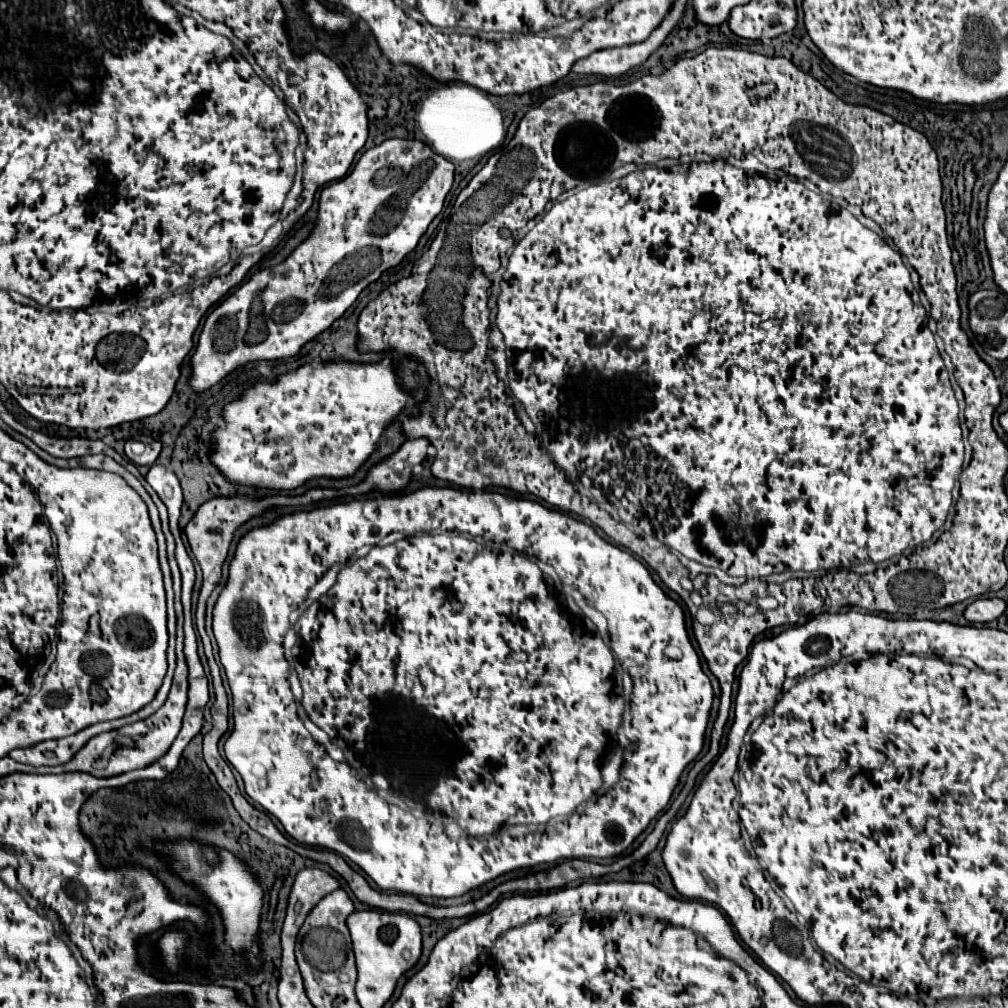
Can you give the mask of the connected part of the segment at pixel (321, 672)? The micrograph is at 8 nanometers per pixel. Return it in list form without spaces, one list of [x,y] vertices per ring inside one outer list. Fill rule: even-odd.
[[[421,488],[421,490],[417,490],[417,492],[413,492],[413,494],[397,494],[397,496],[381,496],[381,498],[373,498],[373,500],[353,500],[353,502],[349,502],[349,504],[335,504],[335,506],[319,506],[319,508],[317,508],[317,510],[311,510],[311,512],[297,512],[297,514],[291,514],[291,516],[283,516],[283,518],[279,518],[279,520],[277,520],[277,522],[275,522],[275,524],[271,524],[271,526],[269,526],[269,528],[255,528],[255,530],[253,530],[253,532],[247,532],[247,534],[245,534],[245,536],[243,536],[243,538],[241,538],[241,542],[239,542],[239,546],[237,546],[237,552],[235,552],[235,558],[233,558],[233,560],[231,560],[231,566],[229,566],[229,580],[227,580],[227,584],[225,584],[225,588],[223,588],[223,592],[221,592],[221,594],[219,594],[219,600],[217,600],[217,604],[215,604],[215,610],[213,610],[213,634],[215,634],[215,640],[217,640],[217,646],[219,646],[219,660],[221,660],[221,664],[223,664],[223,668],[225,668],[225,674],[227,674],[227,680],[229,680],[229,688],[231,688],[231,698],[233,698],[233,732],[231,732],[231,734],[229,734],[229,738],[227,738],[227,740],[225,740],[225,746],[223,746],[223,750],[225,750],[225,756],[227,756],[227,760],[229,760],[229,764],[231,764],[231,766],[233,766],[233,768],[235,768],[235,770],[237,770],[237,772],[239,772],[239,774],[241,774],[241,778],[243,778],[243,782],[245,782],[245,792],[247,792],[247,796],[249,796],[249,798],[251,798],[251,800],[253,800],[253,802],[257,802],[257,804],[261,804],[261,808],[263,808],[263,810],[265,810],[265,812],[269,812],[269,814],[273,814],[273,816],[275,816],[275,818],[277,818],[277,820],[279,820],[279,822],[281,822],[281,824],[283,824],[283,828],[285,828],[285,832],[287,832],[287,834],[289,834],[289,836],[291,836],[291,838],[295,838],[295,840],[297,840],[297,842],[301,842],[301,844],[307,844],[307,846],[319,846],[319,848],[327,848],[327,850],[331,850],[331,852],[337,852],[337,854],[339,854],[339,856],[343,856],[343,858],[349,858],[349,860],[351,860],[351,862],[355,862],[355,864],[357,864],[357,866],[359,866],[359,868],[361,868],[361,870],[363,870],[363,872],[365,872],[365,874],[367,874],[367,876],[369,876],[369,878],[371,878],[371,880],[373,880],[373,882],[375,882],[375,884],[377,884],[377,886],[379,886],[379,888],[381,888],[381,890],[385,890],[385,892],[391,892],[391,890],[393,890],[393,892],[405,892],[405,894],[413,894],[413,896],[435,896],[435,898],[453,898],[453,896],[463,896],[463,894],[465,894],[465,892],[469,892],[469,890],[473,890],[473,888],[477,888],[477,886],[481,886],[481,884],[485,884],[485,882],[491,882],[491,880],[495,880],[495,878],[497,878],[497,876],[503,876],[503,874],[507,874],[507,872],[511,872],[511,870],[519,870],[519,868],[533,868],[533,866],[539,866],[539,864],[553,864],[553,862],[559,862],[559,860],[569,860],[569,858],[585,858],[585,860],[587,860],[587,858],[609,858],[609,856],[617,856],[617,854],[621,854],[621,852],[623,852],[623,850],[625,850],[625,848],[629,848],[629,844],[631,844],[631,842],[633,842],[633,840],[635,840],[635,838],[637,838],[637,836],[639,836],[639,834],[641,834],[641,832],[643,832],[643,830],[645,830],[645,828],[647,828],[647,826],[649,826],[649,822],[651,822],[651,820],[653,820],[653,818],[655,818],[655,816],[657,816],[657,814],[659,814],[659,812],[661,812],[661,810],[663,810],[663,808],[665,808],[665,806],[667,806],[667,802],[669,802],[669,798],[671,798],[671,794],[673,794],[673,790],[675,790],[675,786],[677,786],[677,782],[679,782],[679,776],[681,776],[681,772],[683,772],[683,770],[685,770],[685,768],[687,768],[687,764],[689,764],[689,762],[693,762],[693,760],[695,760],[695,758],[697,758],[697,756],[699,756],[699,752],[701,752],[701,748],[703,748],[703,738],[705,738],[705,728],[707,728],[707,720],[709,720],[709,710],[711,710],[711,704],[713,704],[713,688],[711,688],[711,682],[709,682],[709,678],[707,678],[707,676],[705,676],[705,672],[703,672],[703,670],[701,670],[701,662],[699,662],[699,656],[697,656],[697,652],[695,652],[695,648],[693,648],[693,646],[691,646],[691,640],[689,640],[689,634],[687,634],[687,630],[685,630],[685,616],[683,616],[683,610],[681,610],[681,606],[679,606],[679,604],[677,604],[677,602],[673,602],[673,600],[671,600],[671,598],[669,598],[669,596],[667,596],[667,594],[665,594],[665,592],[663,592],[663,590],[661,590],[661,588],[659,588],[659,586],[657,586],[657,584],[655,584],[655,582],[653,582],[653,578],[651,578],[651,574],[649,574],[649,570],[647,570],[647,568],[645,568],[645,566],[643,566],[643,564],[641,564],[641,562],[639,562],[639,560],[635,560],[635,558],[633,558],[633,556],[631,556],[631,554],[629,554],[629,552],[625,552],[625,550],[621,550],[621,548],[617,548],[617,546],[613,546],[613,544],[609,544],[609,542],[607,542],[607,540],[603,540],[603,538],[601,538],[601,536],[599,536],[599,534],[597,534],[597,532],[595,532],[595,530],[593,530],[593,528],[591,528],[591,526],[589,526],[589,524],[585,524],[585,522],[581,522],[581,520],[575,520],[575,518],[571,518],[571,516],[567,516],[567,514],[561,514],[561,512],[557,512],[557,510],[547,510],[547,508],[543,508],[543,506],[541,506],[541,504],[537,504],[537,502],[531,502],[531,500],[521,500],[521,498],[515,498],[515,500],[513,500],[513,498],[507,498],[507,496],[503,496],[503,494],[497,494],[497,492],[481,492],[481,490],[479,490],[479,492],[463,492],[463,490],[455,490],[455,488]],[[435,530],[445,530],[445,532],[441,532],[441,534],[435,534],[435,536],[429,536],[429,534],[421,534],[421,532],[435,532]],[[455,532],[461,532],[461,534],[471,534],[471,536],[481,536],[481,538],[487,538],[487,540],[491,540],[491,542],[503,542],[503,544],[507,544],[507,546],[511,546],[511,548],[513,548],[513,550],[517,550],[517,552],[507,552],[507,550],[499,550],[499,548],[497,548],[497,546],[499,546],[499,544],[491,544],[491,542],[485,542],[485,540],[475,540],[475,538],[469,538],[469,536],[461,536],[461,534],[455,534]],[[377,544],[379,544],[379,545],[380,545],[380,546],[379,546],[379,548],[371,548],[371,552],[369,552],[369,554],[367,554],[367,556],[365,556],[365,558],[359,558],[359,560],[355,560],[355,562],[349,562],[349,564],[345,564],[345,566],[343,566],[343,568],[341,568],[341,567],[342,567],[342,565],[341,565],[341,564],[339,564],[339,562],[341,562],[341,560],[349,560],[349,558],[351,558],[351,556],[353,556],[353,554],[355,554],[355,552],[357,552],[357,550],[359,550],[359,548],[361,548],[361,546],[377,546]],[[519,552],[523,552],[523,554],[527,554],[527,556],[531,556],[531,558],[537,558],[537,560],[543,560],[543,562],[549,562],[549,564],[551,564],[551,566],[553,566],[553,568],[555,568],[555,572],[557,572],[557,574],[559,574],[559,578],[561,578],[561,582],[563,582],[563,584],[565,584],[565,586],[571,586],[571,588],[575,588],[575,590],[579,590],[579,592],[581,592],[581,594],[583,594],[583,598],[585,598],[585,600],[587,600],[587,602],[589,602],[589,604],[593,604],[593,606],[595,606],[595,608],[597,608],[597,610],[599,610],[599,612],[601,612],[601,614],[603,614],[603,616],[605,616],[605,618],[607,618],[607,638],[609,638],[609,646],[611,646],[611,650],[613,650],[613,654],[615,654],[615,658],[617,658],[617,662],[619,662],[619,664],[621,664],[621,666],[623,666],[623,670],[625,670],[625,671],[623,671],[623,672],[622,672],[622,668],[621,668],[621,667],[620,667],[620,668],[619,668],[619,664],[617,664],[617,665],[616,665],[616,666],[615,666],[615,667],[614,667],[614,673],[615,673],[615,676],[620,676],[620,678],[621,678],[621,683],[622,683],[622,688],[623,688],[623,691],[622,691],[622,692],[623,692],[623,694],[619,694],[619,690],[617,690],[617,688],[615,688],[615,676],[613,676],[613,654],[611,654],[611,650],[609,650],[609,648],[607,648],[607,644],[605,644],[605,642],[603,642],[603,640],[601,640],[601,636],[599,636],[599,634],[597,634],[597,632],[595,632],[595,626],[593,626],[593,622],[591,622],[591,620],[587,620],[587,618],[583,618],[583,616],[581,616],[581,614],[575,614],[575,612],[573,612],[573,608],[577,608],[577,604],[575,604],[575,602],[573,602],[573,600],[569,600],[569,604],[567,604],[567,602],[565,602],[565,600],[559,600],[559,594],[557,594],[557,592],[555,592],[555,590],[553,590],[553,588],[549,588],[549,586],[547,586],[547,584],[545,584],[545,582],[543,582],[543,576],[541,576],[541,570],[539,570],[539,568],[537,568],[537,564],[535,564],[535,562],[533,562],[533,560],[531,560],[531,558],[527,558],[527,556],[523,556],[523,554],[519,554]],[[283,636],[284,636],[284,638],[296,638],[296,639],[297,639],[297,660],[299,660],[299,662],[301,662],[301,664],[303,664],[303,672],[301,672],[301,674],[299,674],[299,678],[301,678],[301,684],[300,684],[300,680],[299,680],[299,678],[298,678],[298,675],[297,675],[297,673],[296,673],[296,672],[295,672],[295,671],[294,671],[294,670],[292,670],[292,673],[290,673],[290,676],[289,676],[289,670],[291,670],[291,668],[289,668],[289,662],[287,662],[287,660],[285,660],[285,654],[283,654]],[[461,644],[463,644],[463,646],[467,646],[467,648],[465,648],[465,650],[463,650],[463,652],[459,652],[459,654],[455,654],[455,656],[453,656],[453,658],[451,658],[451,660],[447,660],[447,662],[445,662],[445,664],[443,664],[443,662],[441,662],[441,664],[433,664],[433,662],[429,662],[429,660],[425,660],[425,658],[423,658],[423,662],[421,662],[421,660],[419,660],[419,658],[417,658],[417,660],[415,660],[415,662],[413,662],[413,664],[411,664],[411,656],[413,656],[413,654],[415,654],[415,650],[419,650],[419,646],[451,646],[451,650],[453,650],[453,646],[455,646],[455,648],[457,648],[457,646],[461,646]],[[399,668],[405,668],[405,678],[403,678],[403,676],[401,676],[401,678],[399,678],[399,676],[397,676],[397,674],[399,674],[399,672],[401,672],[401,670],[399,670]],[[615,732],[617,732],[617,740],[616,740],[616,741],[615,741],[615,743],[614,743],[614,744],[613,744],[613,745],[612,745],[612,746],[611,746],[611,747],[610,747],[610,748],[609,748],[609,749],[610,749],[610,752],[609,752],[609,755],[608,755],[608,756],[607,756],[607,758],[606,758],[606,760],[605,760],[605,762],[604,762],[604,763],[603,763],[603,766],[601,766],[601,758],[603,758],[603,754],[605,754],[605,750],[607,750],[607,744],[609,744],[609,742],[611,742],[611,740],[615,740]],[[349,766],[353,766],[353,768],[355,768],[355,770],[359,770],[359,772],[361,772],[361,774],[363,774],[363,776],[365,776],[365,778],[363,778],[363,780],[365,780],[365,782],[367,782],[367,784],[369,784],[369,782],[373,782],[373,780],[375,780],[375,778],[377,778],[377,776],[381,776],[381,778],[383,778],[383,782],[385,782],[385,786],[383,786],[383,788],[381,788],[381,786],[377,786],[377,784],[375,784],[375,788],[377,788],[377,792],[379,792],[379,796],[377,796],[377,792],[373,792],[373,788],[369,788],[369,786],[367,786],[367,784],[365,784],[365,782],[363,782],[363,780],[361,780],[361,776],[357,776],[357,772],[353,772],[353,768],[349,768]],[[601,774],[602,774],[602,778],[603,778],[603,786],[602,786],[602,790],[604,790],[604,792],[601,792],[601,794],[599,794],[599,796],[595,796],[595,800],[591,800],[591,802],[585,802],[585,800],[589,800],[589,798],[591,798],[591,796],[593,796],[593,794],[595,794],[595,790],[599,790],[599,788],[601,788]],[[381,796],[391,796],[391,798],[393,798],[393,800],[397,800],[397,804],[391,804],[391,802],[387,802],[387,800],[385,800],[385,798],[381,798]],[[437,814],[443,814],[443,816],[447,816],[447,820],[451,820],[451,822],[457,822],[457,824],[459,824],[459,828],[461,828],[461,830],[463,830],[463,832],[465,832],[465,836],[461,836],[461,838],[457,838],[457,840],[455,840],[455,838],[451,838],[451,836],[447,836],[447,834],[445,834],[445,822],[441,822],[441,820],[437,820]],[[555,816],[567,816],[567,818],[565,818],[565,820],[559,820],[559,822],[557,822],[557,824],[553,824],[553,826],[547,826],[547,828],[545,828],[545,830],[535,830],[535,832],[527,832],[527,834],[515,834],[515,832],[511,832],[511,826],[519,826],[519,824],[523,824],[523,826],[527,826],[527,824],[547,824],[547,822],[549,822],[549,820],[551,820],[551,818],[555,818]]]

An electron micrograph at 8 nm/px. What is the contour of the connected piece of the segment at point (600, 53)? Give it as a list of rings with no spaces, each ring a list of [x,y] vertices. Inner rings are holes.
[[[621,46],[619,48],[603,48],[593,52],[587,58],[581,58],[573,64],[573,72],[577,74],[603,74],[607,78],[621,76]]]

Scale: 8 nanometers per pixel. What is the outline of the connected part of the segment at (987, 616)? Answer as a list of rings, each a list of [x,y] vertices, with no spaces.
[[[977,598],[965,608],[963,616],[971,624],[987,624],[999,618],[1003,612],[1005,612],[1005,602],[1001,598]]]

